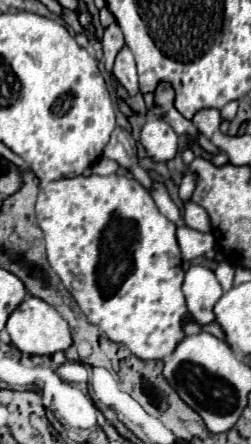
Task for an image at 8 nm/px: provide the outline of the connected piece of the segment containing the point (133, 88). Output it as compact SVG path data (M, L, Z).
M124 46L116 60L114 60L114 68L112 68L114 76L120 80L120 84L130 92L130 94L136 94L138 92L138 76L136 76L136 62L134 62L134 56L130 52L128 46Z

